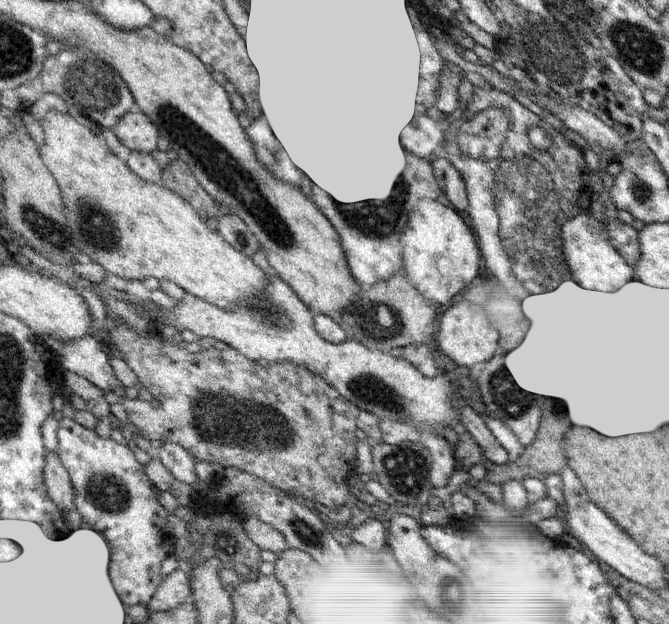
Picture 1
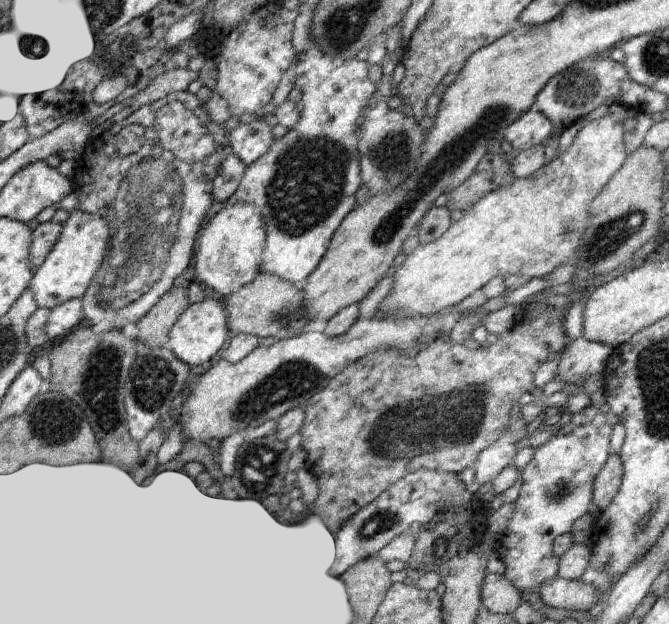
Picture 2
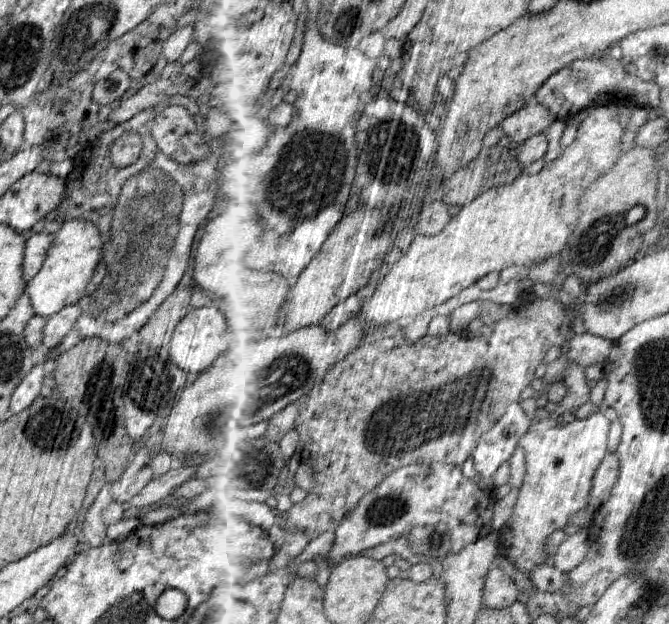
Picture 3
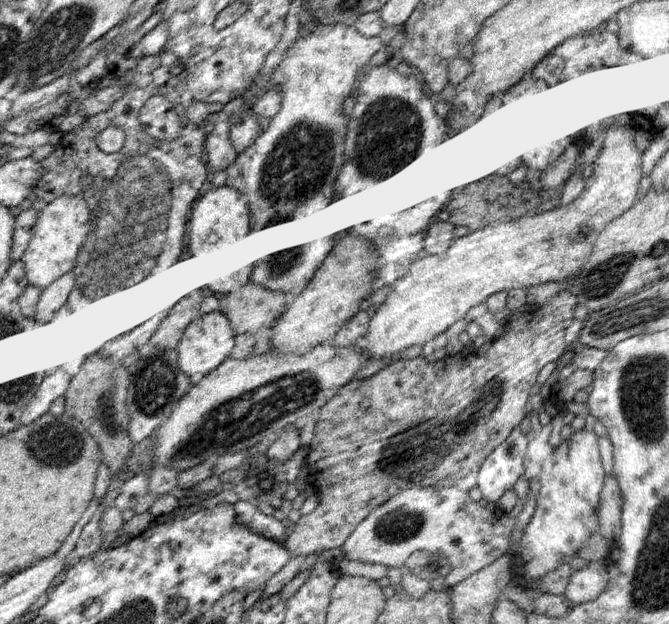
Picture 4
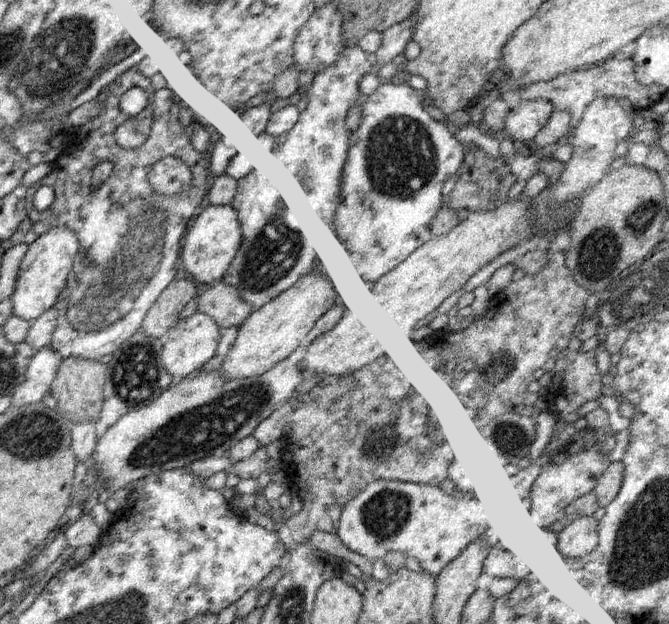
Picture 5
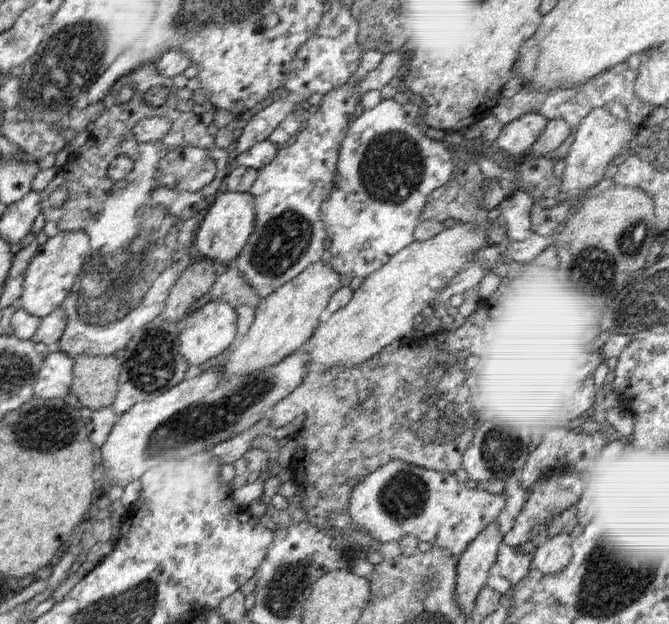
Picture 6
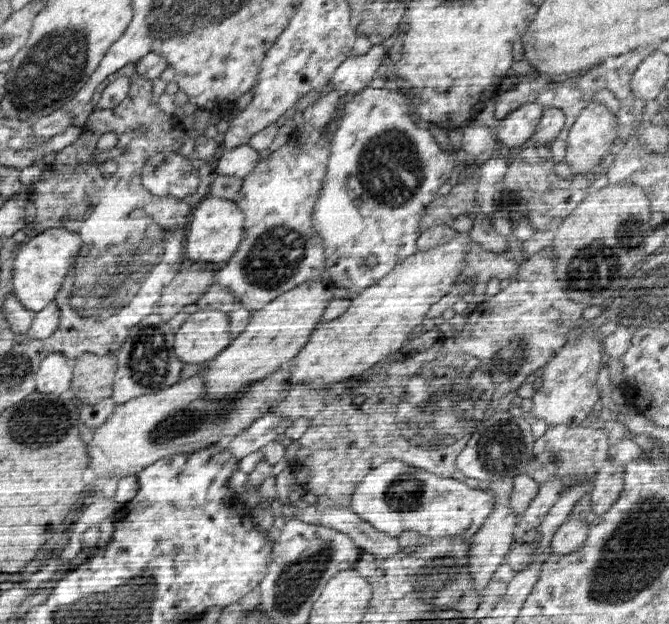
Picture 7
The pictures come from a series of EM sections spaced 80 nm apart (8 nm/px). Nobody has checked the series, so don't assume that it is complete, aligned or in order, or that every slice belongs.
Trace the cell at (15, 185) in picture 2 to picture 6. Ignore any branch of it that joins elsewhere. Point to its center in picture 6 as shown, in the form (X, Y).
(17, 223)

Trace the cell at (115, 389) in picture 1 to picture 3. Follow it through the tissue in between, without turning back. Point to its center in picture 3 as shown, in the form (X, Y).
(585, 350)

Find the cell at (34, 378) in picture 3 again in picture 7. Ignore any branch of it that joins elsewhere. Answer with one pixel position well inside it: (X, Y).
(54, 377)

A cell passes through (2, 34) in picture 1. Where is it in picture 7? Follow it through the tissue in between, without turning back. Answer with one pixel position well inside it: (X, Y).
(648, 82)

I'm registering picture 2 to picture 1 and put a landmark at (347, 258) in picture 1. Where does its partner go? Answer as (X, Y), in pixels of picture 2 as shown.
(327, 254)

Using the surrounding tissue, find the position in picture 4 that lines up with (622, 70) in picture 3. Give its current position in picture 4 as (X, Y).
(618, 45)

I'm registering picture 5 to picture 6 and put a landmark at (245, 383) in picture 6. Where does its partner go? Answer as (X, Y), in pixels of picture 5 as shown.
(228, 396)

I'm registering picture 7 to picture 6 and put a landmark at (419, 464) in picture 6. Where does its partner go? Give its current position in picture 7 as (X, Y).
(416, 466)

